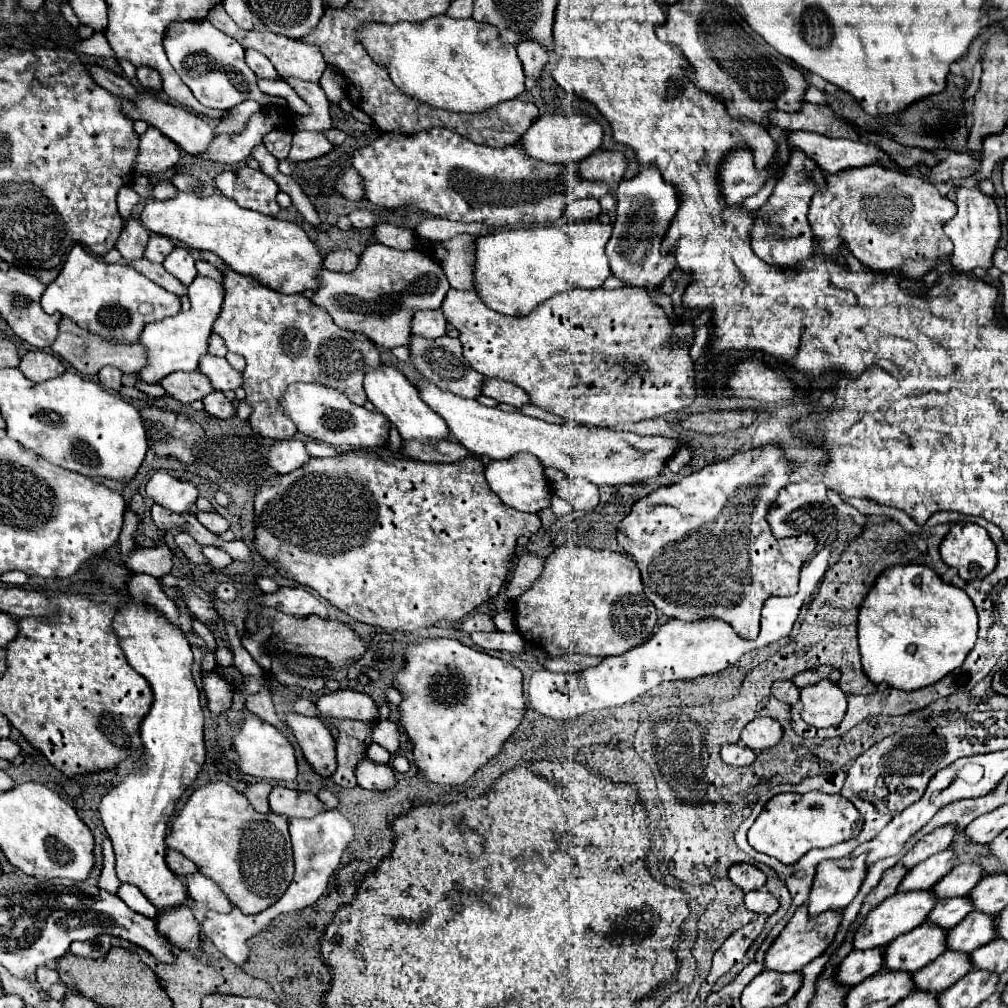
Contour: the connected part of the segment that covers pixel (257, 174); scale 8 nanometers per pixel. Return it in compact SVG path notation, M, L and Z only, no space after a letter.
M249 165L217 175L215 185L225 197L233 199L245 209L253 209L271 217L275 217L281 209L276 201L279 193L277 183L263 171L255 171Z

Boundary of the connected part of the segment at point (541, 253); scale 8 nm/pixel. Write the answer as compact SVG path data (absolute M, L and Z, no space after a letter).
M579 221L561 227L527 227L481 235L475 241L475 293L487 307L497 313L525 317L553 295L571 289L599 289L611 275L609 259L605 255L605 245L611 237L611 231L613 227L601 221Z

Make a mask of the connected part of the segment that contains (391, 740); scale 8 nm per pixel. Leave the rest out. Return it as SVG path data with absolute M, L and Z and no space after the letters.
M377 721L377 725L373 725L371 729L371 739L385 747L391 755L399 749L399 739L401 739L401 733L399 733L399 725L395 721Z

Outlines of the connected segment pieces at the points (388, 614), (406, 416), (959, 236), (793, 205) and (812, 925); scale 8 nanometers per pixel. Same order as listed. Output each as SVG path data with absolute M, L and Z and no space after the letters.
M359 449L359 451L347 451L337 457L311 457L305 465L299 469L277 475L271 485L261 485L255 493L255 549L257 553L275 565L277 571L284 577L297 581L301 585L311 587L317 591L323 599L327 599L331 605L341 609L343 613L351 615L353 619L393 629L393 631L415 631L421 627L431 627L437 621L459 621L461 617L469 615L475 607L485 603L487 599L495 597L507 577L507 571L511 567L513 551L517 545L517 537L521 535L533 535L539 531L541 521L535 513L523 513L507 507L487 485L485 481L485 463L471 455L467 459L455 461L455 463L423 463L413 459L403 459L399 455L389 455L387 449Z
M381 363L379 369L369 369L365 375L365 393L373 407L399 429L403 439L417 439L423 443L447 439L447 423L423 403L417 387L397 367Z
M957 187L957 215L945 223L945 233L953 241L955 251L951 257L951 265L961 273L971 273L977 267L989 269L993 267L993 253L1001 239L1001 221L997 205L991 197L985 197L979 187L965 189Z
M789 165L785 169L785 175L777 181L771 197L767 203L753 213L755 221L751 227L751 249L753 253L763 259L767 265L775 267L797 267L805 259L809 259L815 251L813 247L813 231L807 221L807 211L809 211L809 201L813 193L819 187L811 179L807 179L801 173L789 171Z
M803 903L795 911L795 915L787 923L787 927L781 931L781 935L775 939L775 943L769 947L767 957L765 957L765 969L773 969L773 971L779 971L779 973L801 971L807 963L811 963L813 959L823 955L823 951L831 945L837 929L841 925L841 919L843 919L841 911L823 911L815 917L809 917L807 905Z

